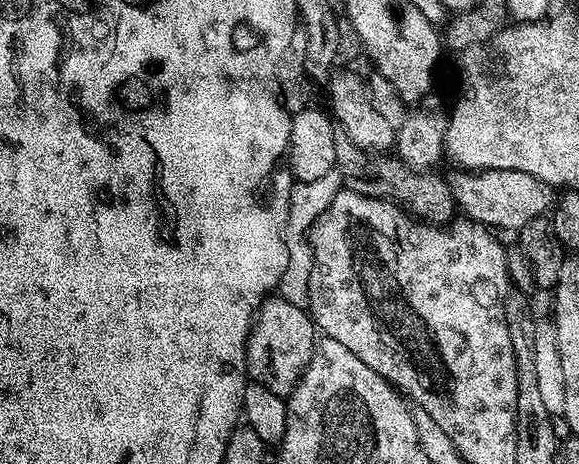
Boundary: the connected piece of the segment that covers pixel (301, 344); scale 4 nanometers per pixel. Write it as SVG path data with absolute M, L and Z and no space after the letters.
M273 297L268 299L261 305L260 311L255 312L254 322L248 334L248 342L246 344L246 355L254 364L255 382L261 383L263 387L268 387L274 394L281 397L287 397L292 394L296 387L296 383L304 376L304 370L308 368L308 362L312 359L312 350L316 347L318 338L318 328L312 321L312 316L307 310L298 305L290 305L290 301Z

